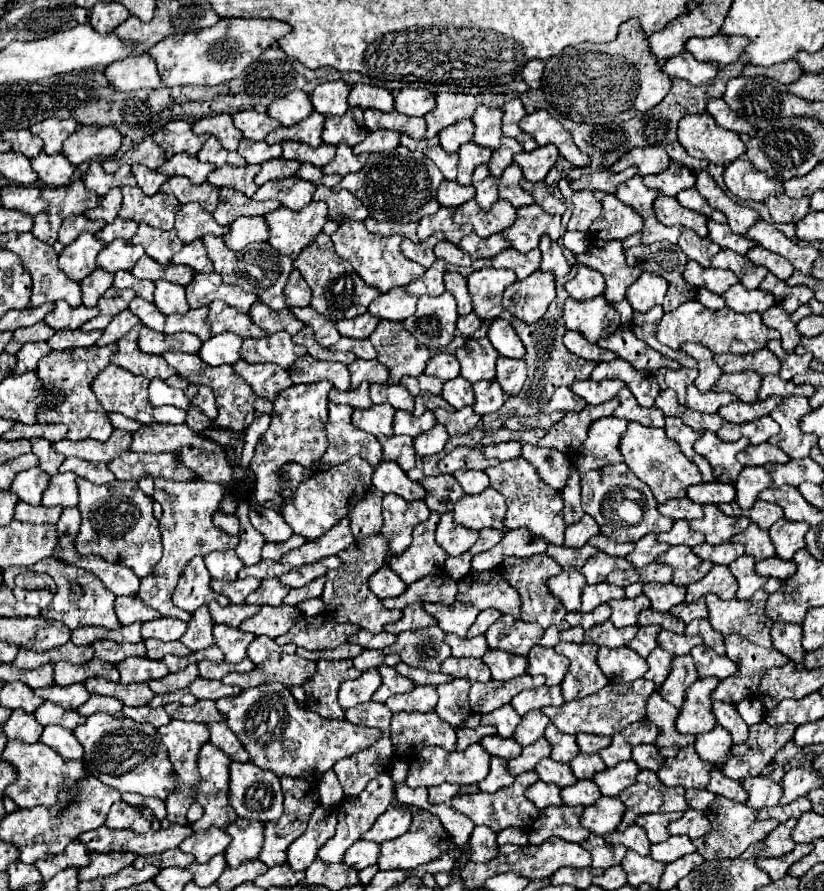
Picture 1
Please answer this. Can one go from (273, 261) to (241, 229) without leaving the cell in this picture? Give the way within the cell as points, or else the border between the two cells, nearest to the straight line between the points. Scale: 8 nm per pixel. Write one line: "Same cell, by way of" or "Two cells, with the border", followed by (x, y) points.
Two cells, with the border (223, 237), (224, 242), (228, 245), (228, 248), (234, 249), (235, 251), (243, 250), (248, 244), (251, 243), (262, 243), (268, 241)

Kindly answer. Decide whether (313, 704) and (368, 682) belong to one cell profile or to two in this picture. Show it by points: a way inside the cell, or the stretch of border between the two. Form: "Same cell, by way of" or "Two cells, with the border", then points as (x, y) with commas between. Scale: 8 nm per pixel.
Two cells, with the border (345, 711), (338, 702), (337, 695), (340, 686), (345, 681), (359, 678), (361, 673)

